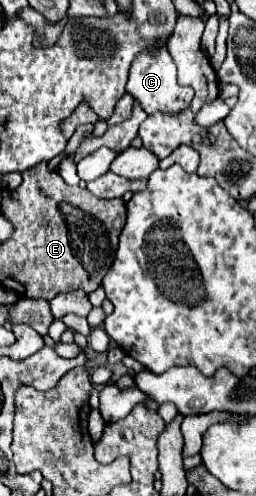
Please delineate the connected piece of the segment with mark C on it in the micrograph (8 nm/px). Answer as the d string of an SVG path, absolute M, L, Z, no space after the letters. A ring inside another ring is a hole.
M156 41L152 51L144 49L144 53L138 53L138 57L132 61L126 91L142 105L142 109L146 113L154 113L154 111L178 113L178 111L186 109L192 101L192 89L184 89L176 81L174 59L170 57L170 53L162 41Z

